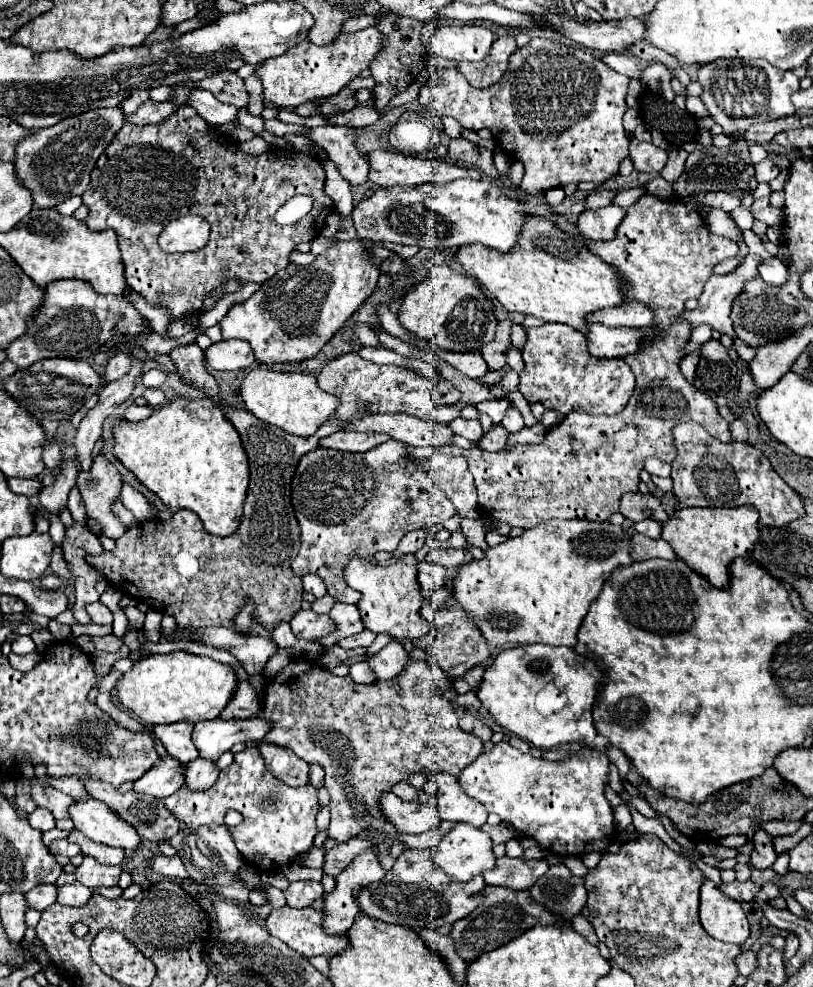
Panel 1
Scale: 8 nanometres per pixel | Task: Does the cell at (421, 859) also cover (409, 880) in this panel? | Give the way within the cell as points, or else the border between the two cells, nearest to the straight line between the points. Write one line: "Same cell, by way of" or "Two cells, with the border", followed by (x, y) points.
Same cell, by way of (410, 879)

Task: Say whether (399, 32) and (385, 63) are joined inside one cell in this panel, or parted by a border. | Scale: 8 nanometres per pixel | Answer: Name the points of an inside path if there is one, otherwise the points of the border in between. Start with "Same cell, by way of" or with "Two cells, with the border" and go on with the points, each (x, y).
Same cell, by way of (394, 51)

